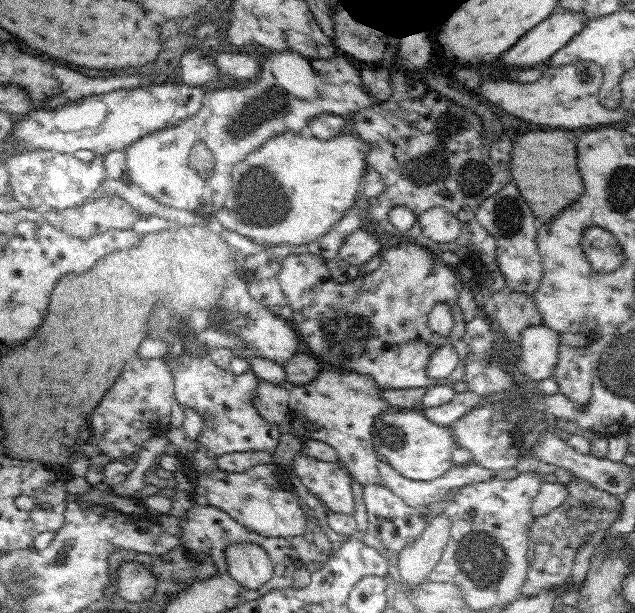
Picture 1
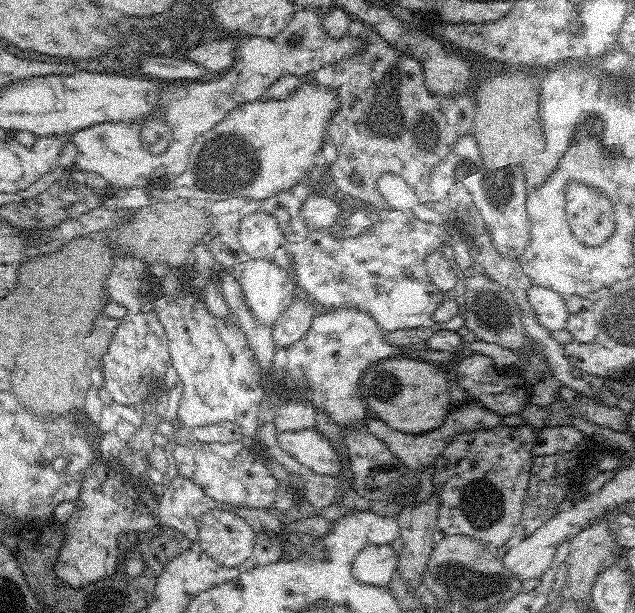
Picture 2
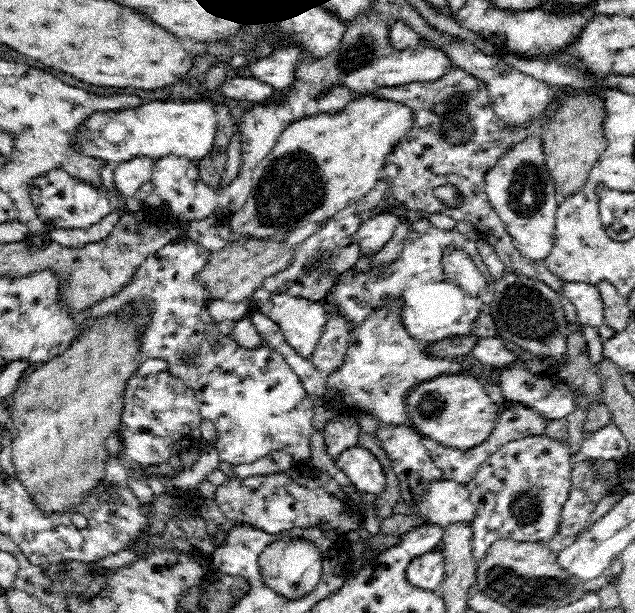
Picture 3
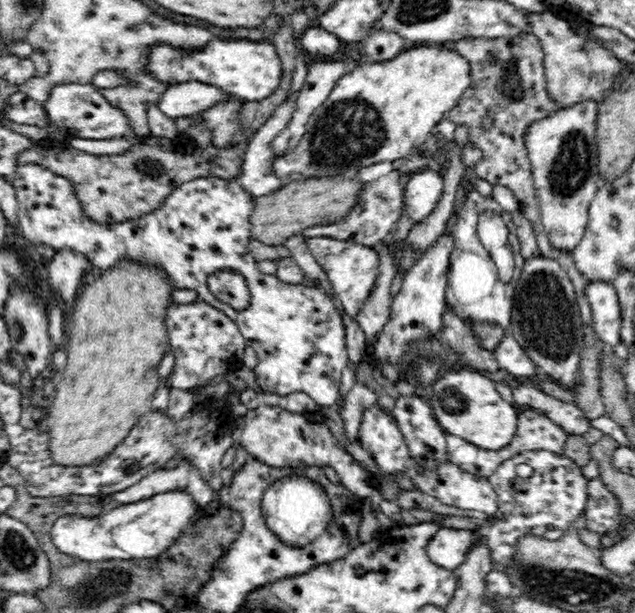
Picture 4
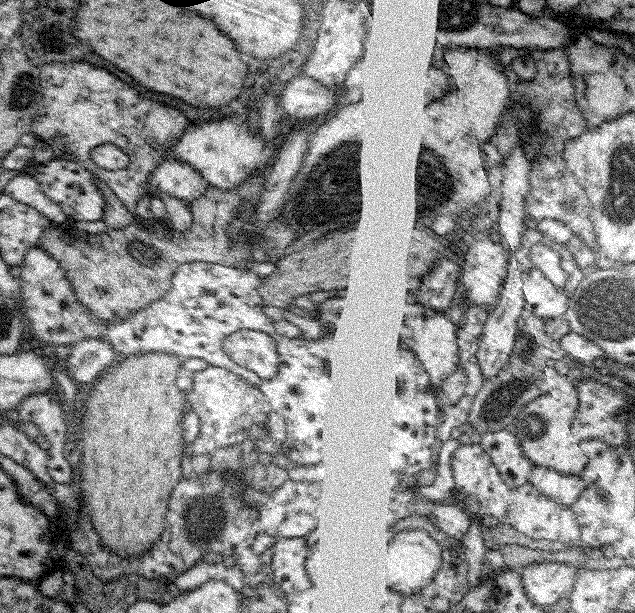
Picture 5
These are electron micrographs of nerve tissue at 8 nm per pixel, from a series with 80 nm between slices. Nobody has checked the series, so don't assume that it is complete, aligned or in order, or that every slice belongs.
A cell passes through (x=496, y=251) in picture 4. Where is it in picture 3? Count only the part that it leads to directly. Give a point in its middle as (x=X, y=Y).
(x=462, y=269)

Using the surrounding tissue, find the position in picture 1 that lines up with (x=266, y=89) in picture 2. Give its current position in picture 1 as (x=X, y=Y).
(x=303, y=115)

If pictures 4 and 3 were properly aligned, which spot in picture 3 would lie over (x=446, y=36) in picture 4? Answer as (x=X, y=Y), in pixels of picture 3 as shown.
(x=390, y=80)

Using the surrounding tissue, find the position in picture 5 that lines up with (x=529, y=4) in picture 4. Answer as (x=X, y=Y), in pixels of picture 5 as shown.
(x=550, y=14)

